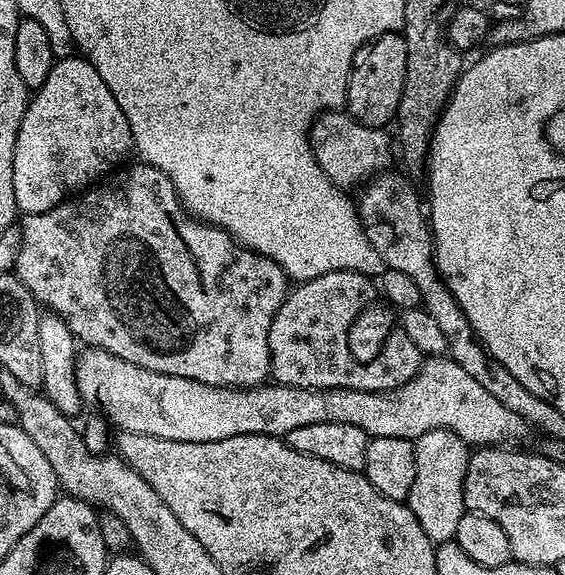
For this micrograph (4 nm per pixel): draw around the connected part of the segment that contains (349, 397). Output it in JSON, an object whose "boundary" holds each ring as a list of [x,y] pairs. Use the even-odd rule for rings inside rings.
{"boundary":[[[84,347],[82,351],[78,353],[75,362],[75,373],[77,374],[79,393],[82,394],[84,401],[91,403],[92,400],[92,402],[96,404],[94,407],[98,409],[119,432],[149,434],[153,438],[165,438],[166,440],[176,440],[177,442],[217,442],[221,438],[233,438],[241,434],[261,434],[262,436],[285,438],[293,430],[297,430],[297,426],[311,426],[313,422],[349,422],[349,426],[361,426],[361,430],[365,430],[365,434],[369,438],[405,438],[406,440],[413,441],[429,430],[444,428],[445,430],[453,430],[453,434],[457,434],[457,438],[461,438],[469,446],[507,446],[511,444],[510,440],[519,440],[529,431],[528,422],[525,418],[521,418],[521,414],[515,414],[513,410],[509,410],[509,406],[505,406],[504,403],[499,402],[497,398],[493,398],[493,394],[489,394],[489,390],[485,390],[485,386],[481,386],[481,382],[475,381],[470,374],[465,374],[465,370],[461,370],[461,366],[457,366],[457,362],[452,360],[450,355],[433,356],[424,359],[423,365],[419,367],[418,374],[413,378],[409,378],[409,382],[405,382],[393,390],[385,390],[384,392],[366,392],[365,390],[349,390],[348,388],[298,388],[297,386],[277,384],[274,382],[264,382],[245,388],[219,388],[215,384],[202,384],[200,380],[190,380],[184,376],[170,376],[169,374],[154,372],[148,368],[137,366],[125,358],[117,358],[113,354],[109,354],[100,348],[88,347]]]}

